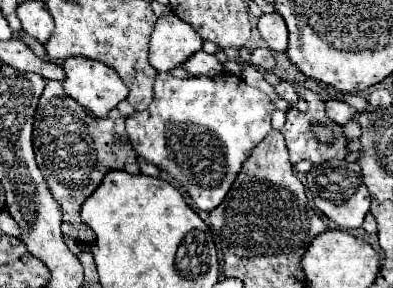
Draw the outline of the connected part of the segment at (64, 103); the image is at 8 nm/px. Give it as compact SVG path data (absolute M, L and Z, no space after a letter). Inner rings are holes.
M47 80L47 86L39 98L39 106L35 110L35 122L33 122L33 146L35 146L35 158L39 168L43 170L43 176L61 204L63 210L63 234L81 242L81 244L93 244L93 230L85 226L79 218L79 208L81 202L93 190L99 186L101 178L109 170L125 170L131 174L139 174L139 164L137 164L137 154L133 146L127 140L125 128L123 128L123 116L119 114L117 108L111 110L105 118L97 118L89 114L83 106L73 102L69 98L61 84L55 80ZM115 138L121 138L115 142Z

